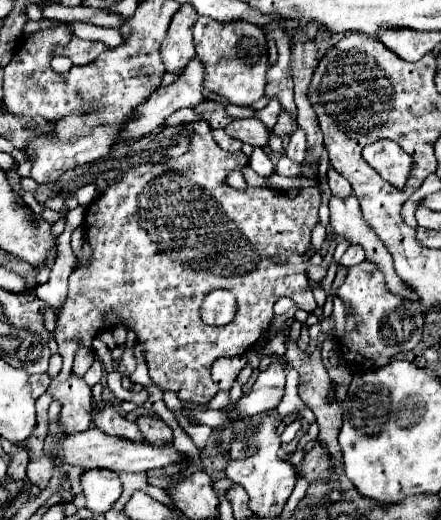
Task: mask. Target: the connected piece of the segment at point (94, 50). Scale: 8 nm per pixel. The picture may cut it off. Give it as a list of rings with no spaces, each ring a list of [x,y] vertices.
[[[73,37],[71,43],[64,47],[56,46],[53,49],[53,55],[61,55],[69,57],[75,65],[89,65],[93,63],[105,49],[109,49],[105,43],[101,41],[83,41],[83,39],[77,39]]]

